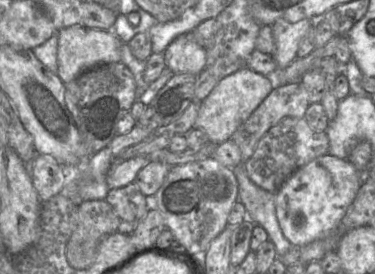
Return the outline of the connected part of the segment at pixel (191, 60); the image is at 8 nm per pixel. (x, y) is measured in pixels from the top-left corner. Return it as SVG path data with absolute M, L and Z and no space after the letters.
M191 32L175 38L165 49L166 65L174 74L199 75L206 66L206 50L192 37Z

